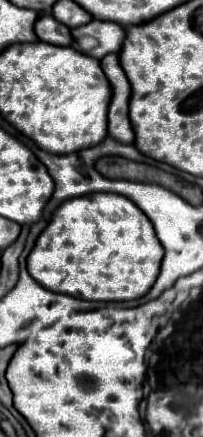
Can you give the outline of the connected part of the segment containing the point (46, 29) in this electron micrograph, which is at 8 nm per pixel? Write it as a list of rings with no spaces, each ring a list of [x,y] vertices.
[[[53,16],[39,18],[35,24],[35,32],[37,32],[39,40],[55,44],[55,46],[71,46],[73,44],[71,28],[67,28],[65,24],[59,24],[57,20],[53,20]]]

